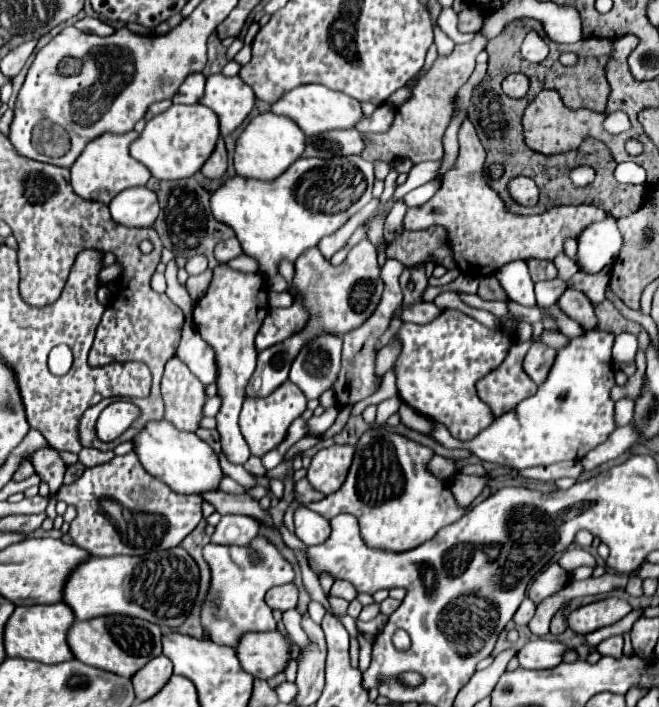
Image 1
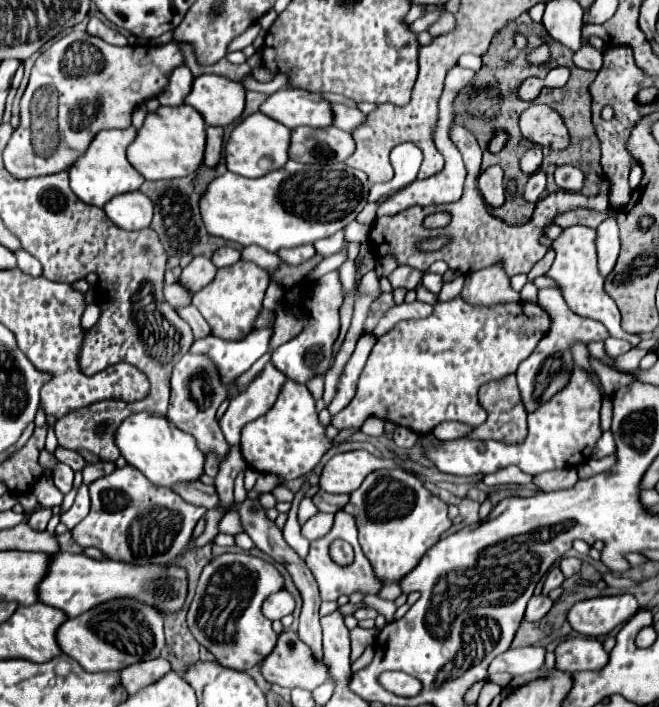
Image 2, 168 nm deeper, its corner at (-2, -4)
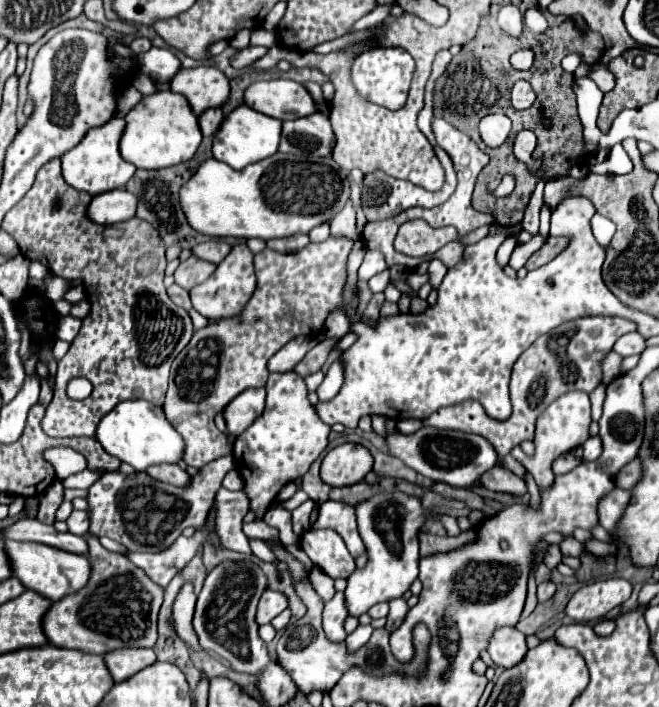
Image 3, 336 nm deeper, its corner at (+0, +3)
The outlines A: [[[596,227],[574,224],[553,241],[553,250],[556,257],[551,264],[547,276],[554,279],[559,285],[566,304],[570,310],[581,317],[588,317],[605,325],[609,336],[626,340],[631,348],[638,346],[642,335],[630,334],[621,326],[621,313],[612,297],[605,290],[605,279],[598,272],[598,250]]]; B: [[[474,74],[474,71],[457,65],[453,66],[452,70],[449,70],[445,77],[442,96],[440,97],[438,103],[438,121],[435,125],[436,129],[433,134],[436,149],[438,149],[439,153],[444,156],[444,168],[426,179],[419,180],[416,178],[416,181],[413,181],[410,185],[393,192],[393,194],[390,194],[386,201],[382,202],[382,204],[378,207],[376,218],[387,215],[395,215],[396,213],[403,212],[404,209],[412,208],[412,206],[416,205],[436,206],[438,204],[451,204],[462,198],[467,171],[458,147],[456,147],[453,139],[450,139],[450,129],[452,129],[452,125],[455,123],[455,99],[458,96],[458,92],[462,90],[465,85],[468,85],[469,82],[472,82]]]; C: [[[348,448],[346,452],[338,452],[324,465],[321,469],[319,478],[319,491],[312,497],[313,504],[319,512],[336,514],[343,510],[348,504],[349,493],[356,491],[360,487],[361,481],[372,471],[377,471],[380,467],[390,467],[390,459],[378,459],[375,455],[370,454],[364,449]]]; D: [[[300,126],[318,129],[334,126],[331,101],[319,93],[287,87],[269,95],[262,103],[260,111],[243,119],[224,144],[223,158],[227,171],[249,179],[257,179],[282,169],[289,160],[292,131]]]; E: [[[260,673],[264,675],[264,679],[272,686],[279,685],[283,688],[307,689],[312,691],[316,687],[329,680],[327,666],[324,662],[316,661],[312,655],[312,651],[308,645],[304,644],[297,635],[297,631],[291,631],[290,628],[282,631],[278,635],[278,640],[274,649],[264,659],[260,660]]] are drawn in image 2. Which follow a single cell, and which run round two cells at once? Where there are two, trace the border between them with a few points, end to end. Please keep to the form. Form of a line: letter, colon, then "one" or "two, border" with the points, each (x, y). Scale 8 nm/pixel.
A: one
B: one
C: two, border (320, 489), (332, 493), (348, 494)
D: two, border (259, 111), (286, 124), (292, 129)
E: one

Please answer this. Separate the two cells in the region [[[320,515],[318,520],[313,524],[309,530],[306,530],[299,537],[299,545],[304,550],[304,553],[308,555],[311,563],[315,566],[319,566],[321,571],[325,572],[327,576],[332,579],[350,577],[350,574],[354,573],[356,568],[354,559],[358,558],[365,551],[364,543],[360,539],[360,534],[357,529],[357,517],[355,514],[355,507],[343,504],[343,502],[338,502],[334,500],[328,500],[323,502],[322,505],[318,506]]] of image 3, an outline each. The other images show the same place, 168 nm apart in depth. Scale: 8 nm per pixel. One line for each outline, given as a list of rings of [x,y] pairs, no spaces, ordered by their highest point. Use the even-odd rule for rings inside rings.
[[[328,500],[319,505],[318,508],[320,515],[313,527],[336,531],[342,537],[347,550],[350,551],[350,555],[354,559],[362,555],[365,547],[358,533],[355,507],[343,504],[343,502]]]
[[[311,527],[299,537],[299,545],[302,550],[304,550],[304,553],[308,555],[311,563],[315,566],[319,566],[321,571],[325,572],[327,576],[330,576],[330,578],[347,579],[350,577],[350,574],[354,573],[356,568],[354,558],[350,555],[350,551],[347,550],[342,537],[340,537],[336,531]]]

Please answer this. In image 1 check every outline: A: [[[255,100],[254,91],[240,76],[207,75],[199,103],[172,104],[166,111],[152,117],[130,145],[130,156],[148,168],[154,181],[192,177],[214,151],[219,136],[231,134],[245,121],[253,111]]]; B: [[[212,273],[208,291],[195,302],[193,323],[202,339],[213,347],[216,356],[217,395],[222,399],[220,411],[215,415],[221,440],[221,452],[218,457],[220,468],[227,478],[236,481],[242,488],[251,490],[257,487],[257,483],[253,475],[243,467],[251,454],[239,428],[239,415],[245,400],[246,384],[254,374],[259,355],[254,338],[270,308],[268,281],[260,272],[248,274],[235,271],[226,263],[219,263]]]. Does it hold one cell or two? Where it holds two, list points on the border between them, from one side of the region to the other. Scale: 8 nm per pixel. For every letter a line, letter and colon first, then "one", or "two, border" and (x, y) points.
A: two, border (199, 102), (214, 113), (217, 119), (218, 132), (221, 135)
B: two, border (220, 452), (229, 462), (242, 465)

